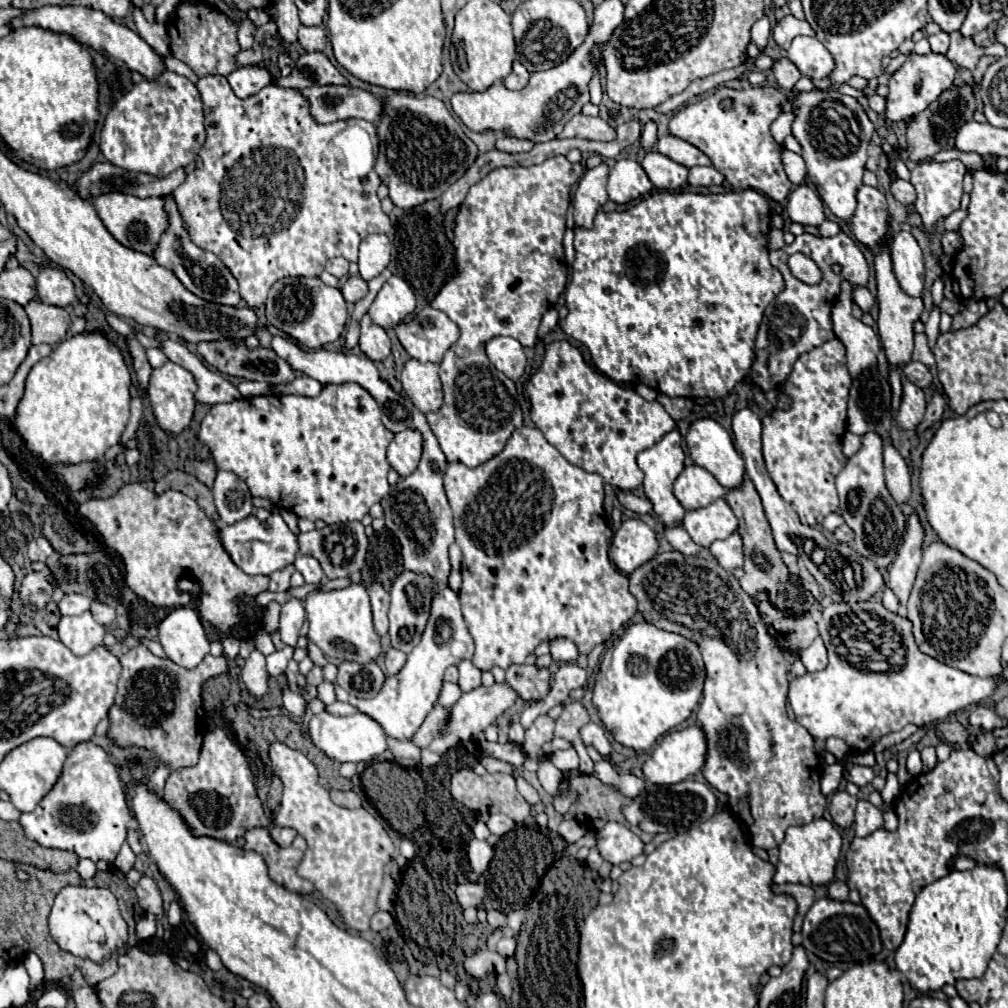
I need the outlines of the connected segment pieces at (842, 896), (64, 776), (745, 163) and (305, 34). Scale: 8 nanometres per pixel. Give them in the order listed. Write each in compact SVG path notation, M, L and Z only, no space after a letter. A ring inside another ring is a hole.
M834 881L828 885L828 897L834 901L846 901L848 899L848 885L842 881Z
M82 741L68 753L62 773L48 795L42 797L34 811L22 813L20 825L24 835L42 847L74 851L78 857L88 857L92 861L104 859L112 865L126 841L130 819L132 813L126 803L118 767L100 745Z
M720 87L704 99L690 103L668 121L668 133L696 145L712 159L712 165L724 175L732 189L754 189L774 201L784 201L792 189L780 161L782 147L770 135L770 123L780 115L780 103L788 97L774 87L728 89ZM730 97L734 109L720 109L720 99Z
M306 27L298 29L298 43L304 51L324 51L326 47L326 31L322 27Z

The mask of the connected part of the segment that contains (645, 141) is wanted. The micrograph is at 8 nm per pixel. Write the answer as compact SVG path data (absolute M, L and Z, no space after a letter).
M649 121L643 126L640 140L646 152L650 151L657 142L657 126L653 121Z

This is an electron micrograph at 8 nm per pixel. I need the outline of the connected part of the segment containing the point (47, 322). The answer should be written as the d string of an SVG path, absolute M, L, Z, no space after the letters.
M32 299L28 305L24 305L28 319L32 323L32 343L48 343L56 345L60 343L70 327L70 315L62 307L46 305L42 301Z

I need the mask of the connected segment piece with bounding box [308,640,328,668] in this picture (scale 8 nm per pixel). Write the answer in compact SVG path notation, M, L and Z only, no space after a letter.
M308 640L308 656L314 662L314 664L324 668L327 665L327 660L323 655L322 651L312 643L312 641Z

